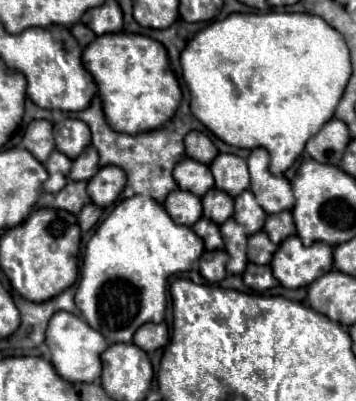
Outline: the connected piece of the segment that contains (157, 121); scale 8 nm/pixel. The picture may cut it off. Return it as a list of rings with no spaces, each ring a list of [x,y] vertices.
[[[126,31],[100,35],[84,49],[82,63],[98,87],[106,121],[114,131],[136,135],[158,129],[174,117],[182,91],[174,73],[168,73],[166,47],[156,39]]]

